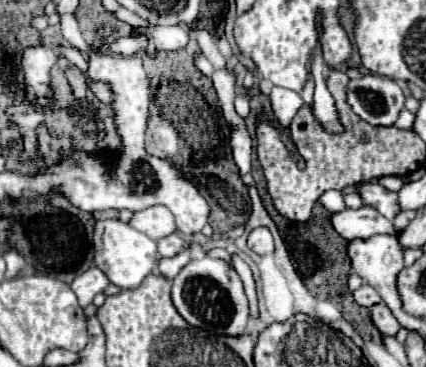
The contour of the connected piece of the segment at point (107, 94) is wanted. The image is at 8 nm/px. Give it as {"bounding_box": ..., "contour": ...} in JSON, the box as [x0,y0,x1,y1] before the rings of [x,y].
{"bounding_box":[86,79,112,103],"contour":[[[86,79],[88,81],[88,85],[90,85],[90,89],[94,91],[94,95],[102,101],[102,103],[110,103],[110,99],[112,99],[112,91],[110,91],[110,87],[108,85],[104,85],[104,83],[94,83],[94,81],[90,81],[90,79]]]}

